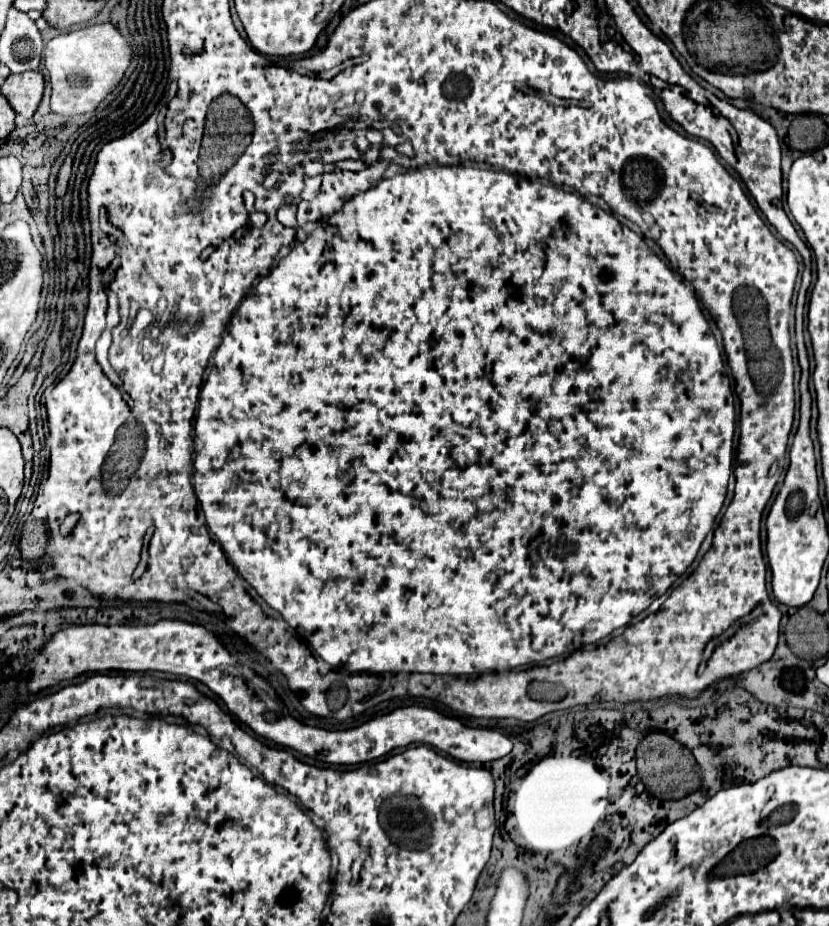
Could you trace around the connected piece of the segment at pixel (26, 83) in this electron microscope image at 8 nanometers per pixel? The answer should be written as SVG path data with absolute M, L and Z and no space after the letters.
M39 70L11 74L1 86L1 94L9 100L11 108L23 118L31 118L35 114L43 98L43 90L45 90L45 76Z

